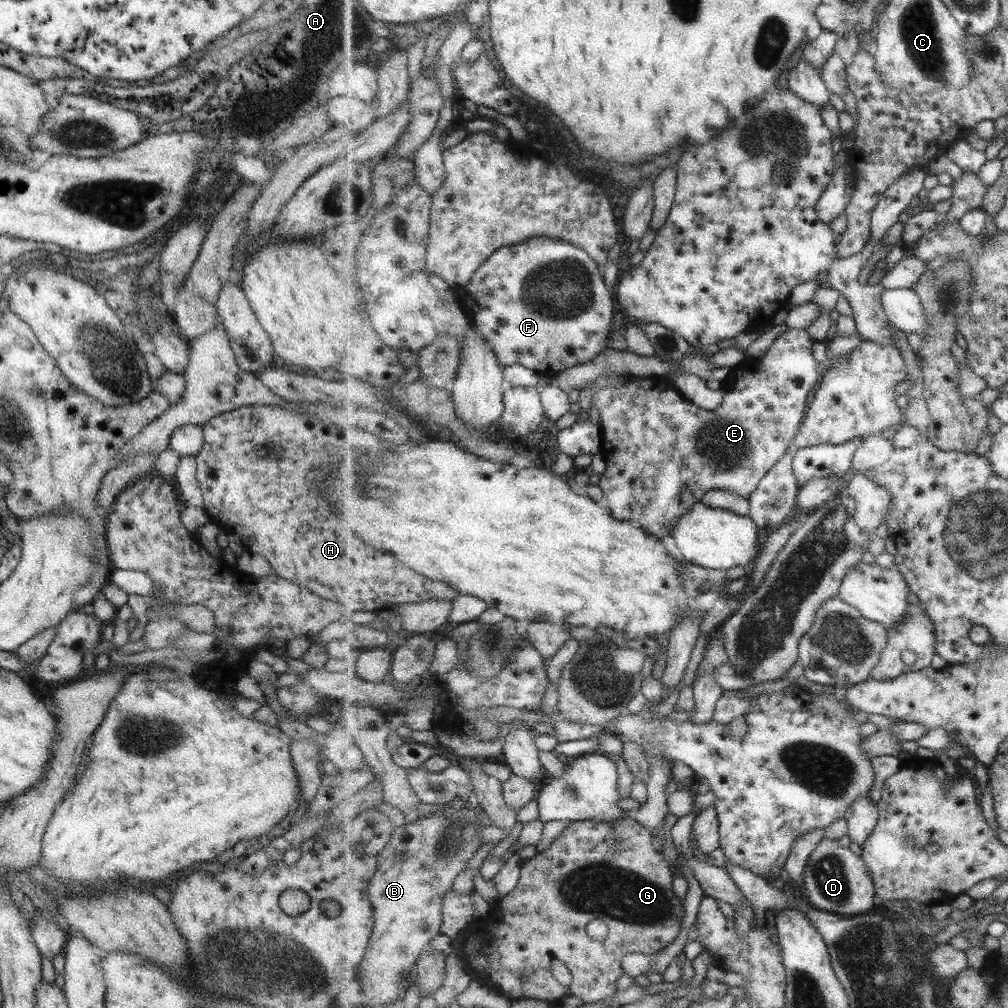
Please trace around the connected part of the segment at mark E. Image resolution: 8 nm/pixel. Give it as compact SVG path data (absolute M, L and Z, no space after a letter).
M788 329L787 331L782 331L782 336L777 337L774 341L774 344L772 347L767 351L766 355L761 358L761 361L759 362L759 365L743 365L739 368L736 368L734 370L734 373L728 378L727 381L722 382L723 383L723 390L726 393L726 400L725 403L718 408L718 410L706 410L701 407L698 407L698 404L694 404L694 402L690 402L688 400L688 396L684 396L684 392L680 392L680 388L676 387L676 384L673 383L673 380L669 378L668 375L665 375L661 371L656 374L655 376L637 376L637 375L630 375L627 374L620 374L619 372L607 372L607 374L603 374L603 376L597 377L597 380L594 382L589 382L587 386L583 386L583 388L590 387L592 388L595 393L593 395L594 403L596 408L598 408L601 416L601 422L603 425L603 433L604 433L604 442L603 442L603 450L601 453L605 457L605 460L607 462L607 469L604 474L601 475L600 480L600 486L603 489L604 495L607 497L607 500L609 501L609 507L611 508L610 512L613 513L613 516L618 518L620 521L635 521L636 523L640 523L648 533L652 533L652 535L655 535L658 538L663 538L664 540L671 541L671 538L674 536L674 532L676 532L676 528L678 528L678 522L680 522L680 518L684 518L686 516L686 513L688 511L691 511L691 508L699 502L703 502L703 498L707 495L707 492L710 492L711 490L725 490L725 491L732 491L738 494L741 494L745 497L751 497L752 494L754 494L756 491L759 490L760 483L763 482L763 478L767 476L767 474L782 460L786 454L788 454L790 448L794 446L794 442L797 439L797 436L800 432L801 427L806 422L807 414L810 410L808 410L808 404L810 404L810 394L812 394L812 390L816 388L816 386L820 383L820 380L824 377L820 375L820 369L821 363L819 360L816 360L815 357L815 340L812 338L812 333L808 332L806 329Z

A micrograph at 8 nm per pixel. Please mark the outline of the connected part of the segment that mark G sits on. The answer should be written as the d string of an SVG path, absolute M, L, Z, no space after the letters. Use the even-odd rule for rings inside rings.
M629 818L620 821L619 823L609 823L602 819L590 819L585 821L572 821L569 827L564 831L564 834L556 840L554 846L546 852L538 853L537 856L532 857L530 860L524 863L522 880L518 888L511 892L508 896L503 897L498 903L499 907L496 910L492 910L492 922L500 922L499 924L482 924L482 920L476 918L474 926L468 930L468 936L477 937L477 952L483 952L487 954L490 964L485 973L474 974L477 980L482 980L489 986L499 989L506 997L510 999L522 999L522 998L540 998L540 1000L548 1000L551 1002L558 1002L560 999L567 996L576 996L576 998L582 998L585 1004L598 1004L600 1001L606 1001L606 999L615 998L618 992L616 984L620 980L620 976L625 974L623 969L623 962L628 954L632 953L644 953L655 954L668 948L682 932L682 918L684 918L684 903L676 896L674 892L674 870L670 868L670 863L665 859L665 856L661 853L656 841L654 832L647 826L644 826L640 821ZM619 846L619 853L614 854L613 848ZM596 918L601 918L608 924L610 933L604 941L598 941L588 935L588 924ZM554 960L562 960L571 971L573 975L573 981L571 985L563 986L562 982L559 982L554 976ZM522 976L527 976L527 982L522 981Z

